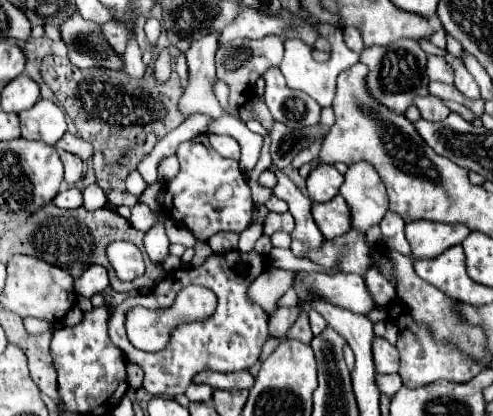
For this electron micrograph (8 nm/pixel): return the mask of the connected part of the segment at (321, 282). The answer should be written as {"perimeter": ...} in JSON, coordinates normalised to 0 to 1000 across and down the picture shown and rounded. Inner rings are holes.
{"perimeter":[[[598,656],[598,695],[615,728],[619,704],[639,704],[688,738],[712,743],[720,752],[753,752],[761,724],[740,685],[740,671],[720,656]]]}

